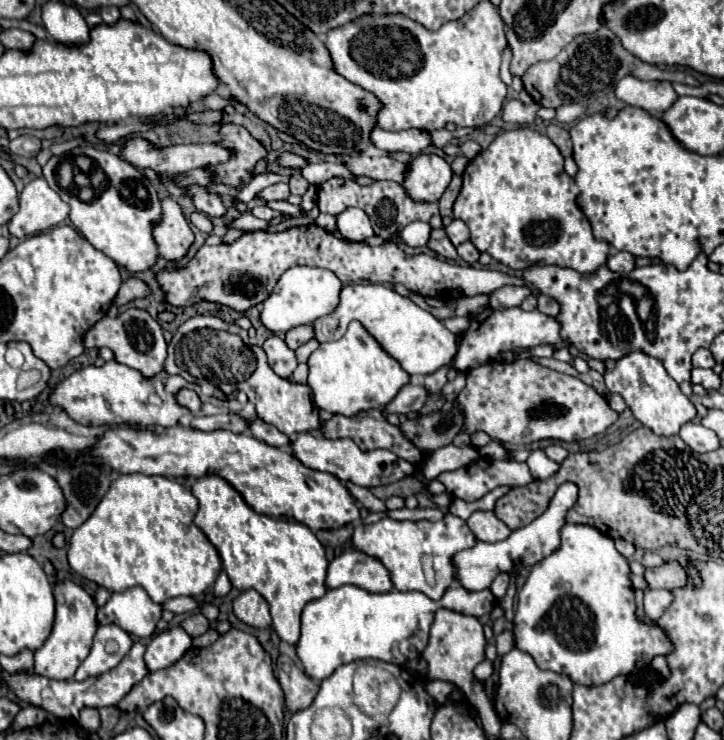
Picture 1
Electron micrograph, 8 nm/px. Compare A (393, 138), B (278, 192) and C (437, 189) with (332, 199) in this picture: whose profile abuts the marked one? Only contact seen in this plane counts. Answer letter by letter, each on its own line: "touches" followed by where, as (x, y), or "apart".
A: apart
B: apart
C: touches (416, 199)

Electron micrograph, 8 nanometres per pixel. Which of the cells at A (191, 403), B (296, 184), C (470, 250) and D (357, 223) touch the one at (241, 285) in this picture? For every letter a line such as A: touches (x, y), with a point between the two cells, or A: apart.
A: apart
B: apart
C: touches (466, 262)
D: touches (353, 241)

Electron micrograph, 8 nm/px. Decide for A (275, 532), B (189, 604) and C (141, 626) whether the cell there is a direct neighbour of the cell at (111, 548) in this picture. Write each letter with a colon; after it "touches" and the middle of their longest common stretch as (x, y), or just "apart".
A: touches (203, 531)
B: touches (180, 596)
C: touches (143, 589)

